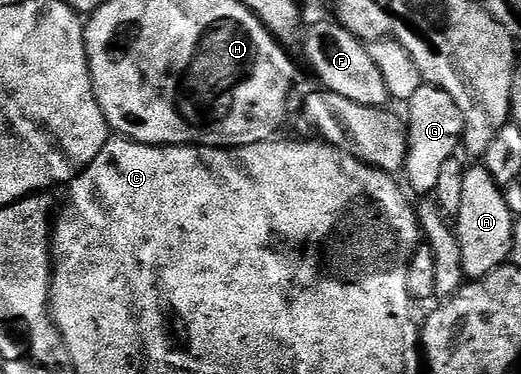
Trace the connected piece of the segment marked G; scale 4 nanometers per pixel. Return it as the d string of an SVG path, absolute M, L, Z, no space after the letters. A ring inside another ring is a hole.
M421 84L414 96L406 103L408 118L408 160L403 173L408 174L407 185L417 190L420 196L431 195L437 188L439 171L448 158L455 157L462 144L464 121L452 97L437 86Z

